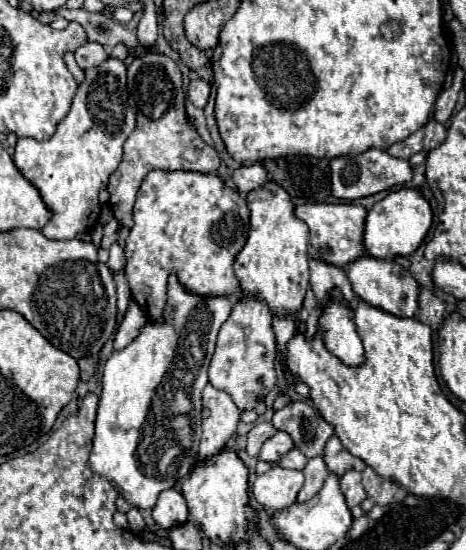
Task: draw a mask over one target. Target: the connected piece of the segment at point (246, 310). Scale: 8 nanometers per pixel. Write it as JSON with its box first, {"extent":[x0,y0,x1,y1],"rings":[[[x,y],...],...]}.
{"extent":[209,295,277,409],"rings":[[[255,295],[241,297],[231,309],[229,319],[219,331],[217,347],[209,363],[209,383],[215,389],[221,389],[231,395],[237,409],[253,409],[259,401],[265,399],[267,391],[275,385],[275,353],[277,341],[271,329],[273,313]]]}

